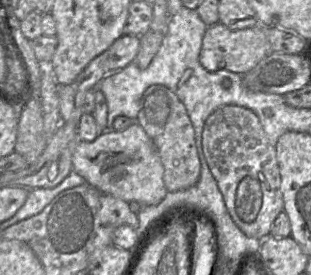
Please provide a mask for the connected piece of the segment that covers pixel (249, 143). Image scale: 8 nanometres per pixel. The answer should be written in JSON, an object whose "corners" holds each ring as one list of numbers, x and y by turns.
{"corners":[[236,105,217,108,205,121,202,148,235,225,245,235,258,240,270,236,273,222,284,210,284,201,276,149,270,144,258,116]]}

